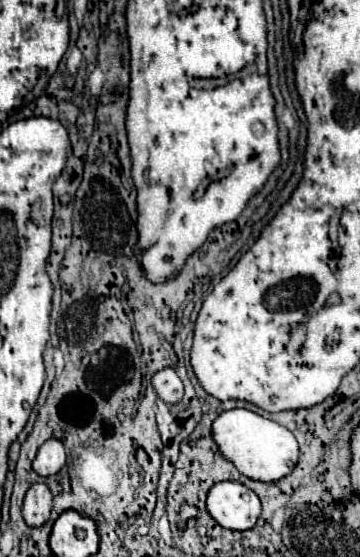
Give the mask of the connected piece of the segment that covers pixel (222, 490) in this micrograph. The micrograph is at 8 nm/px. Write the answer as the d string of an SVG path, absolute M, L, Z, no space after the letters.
M238 481L216 483L208 493L206 507L216 523L234 531L252 529L262 511L258 495Z

